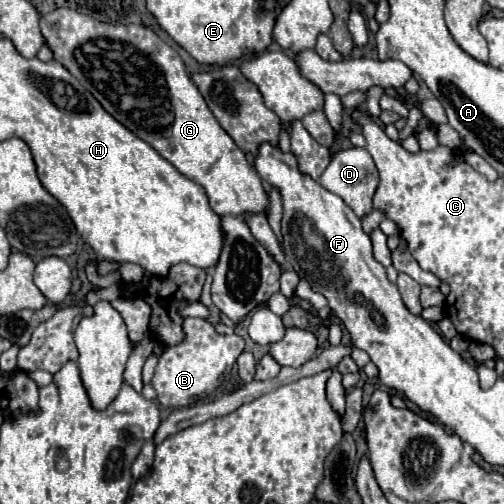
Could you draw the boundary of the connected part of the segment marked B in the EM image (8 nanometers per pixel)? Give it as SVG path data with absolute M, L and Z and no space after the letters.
M186 318L182 328L184 328L184 340L176 346L170 346L158 358L152 378L158 402L166 408L184 408L204 398L206 394L214 392L244 350L244 340L238 334L230 336L218 334L214 326L204 318Z

